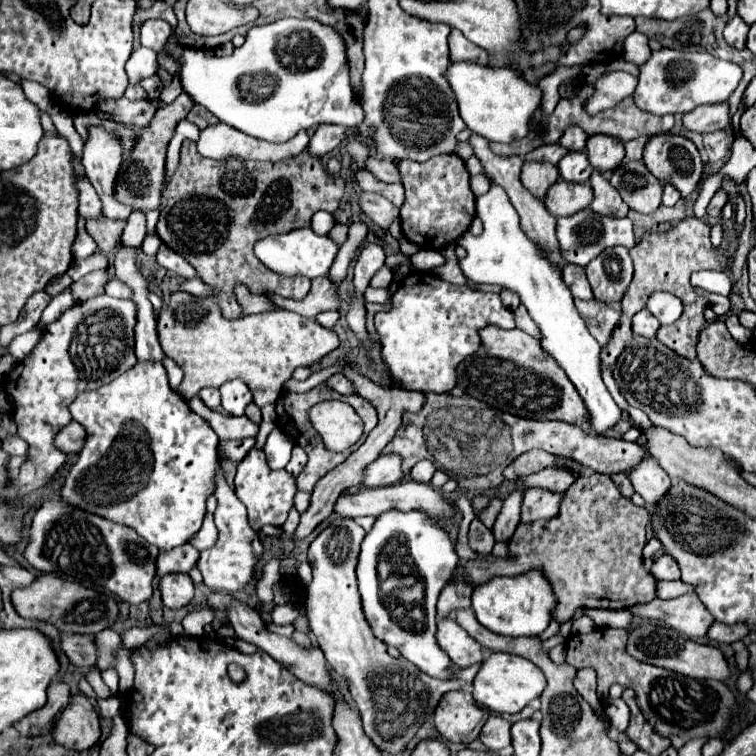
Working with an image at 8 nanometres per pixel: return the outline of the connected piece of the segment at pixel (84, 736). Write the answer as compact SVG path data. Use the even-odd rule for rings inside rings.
M85 695L71 697L71 703L61 713L53 729L55 743L67 749L85 751L99 741L99 735L101 735L101 727L99 727L97 711L89 703L89 699Z

